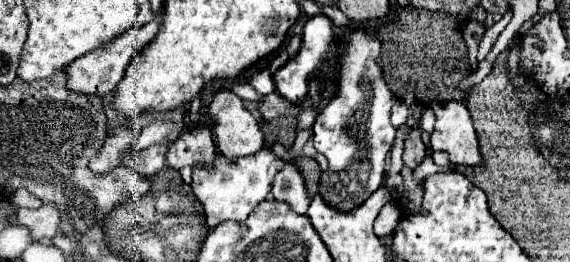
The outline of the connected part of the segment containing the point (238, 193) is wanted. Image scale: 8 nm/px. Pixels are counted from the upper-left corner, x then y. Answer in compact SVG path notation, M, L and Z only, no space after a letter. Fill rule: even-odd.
M271 147L261 149L255 155L241 157L237 163L225 159L221 153L215 157L215 167L213 169L193 169L193 195L201 201L203 205L203 215L205 215L205 225L209 229L217 227L219 223L225 221L245 221L253 207L257 207L267 193L271 191L273 175L281 169L283 159L279 159Z

